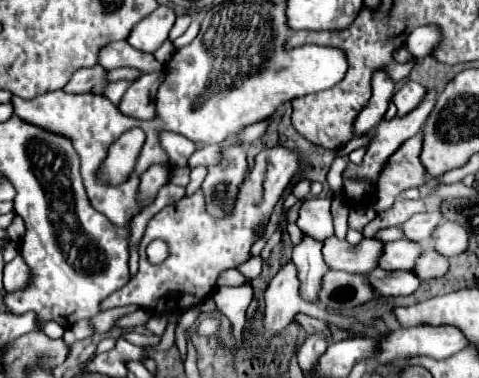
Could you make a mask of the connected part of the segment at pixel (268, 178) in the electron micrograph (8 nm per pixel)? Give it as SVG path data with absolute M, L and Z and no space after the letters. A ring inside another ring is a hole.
M276 145L272 149L264 149L254 159L254 169L248 173L246 181L240 187L240 195L236 199L234 211L224 219L212 219L206 213L202 191L192 197L180 199L174 205L166 205L160 213L156 213L144 231L140 241L140 269L138 275L120 291L112 293L102 303L102 311L124 305L140 305L146 311L156 313L182 313L188 307L198 305L202 299L216 291L216 279L222 271L232 269L248 259L250 247L254 243L254 227L266 223L272 207L278 203L282 191L290 183L292 175L298 171L300 155L284 145ZM162 239L170 247L170 255L164 263L152 265L146 259L146 247L150 241Z

